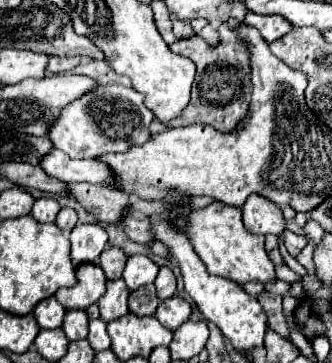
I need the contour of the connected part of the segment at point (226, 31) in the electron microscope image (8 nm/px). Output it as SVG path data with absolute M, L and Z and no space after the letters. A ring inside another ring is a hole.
M223 22L219 26L221 44L217 48L209 48L203 38L191 36L183 40L175 40L171 44L171 52L179 56L187 56L197 66L197 76L191 88L191 100L179 118L167 122L167 126L189 126L189 124L209 124L219 132L233 132L247 116L247 108L251 102L251 66L249 66L249 48L247 42L235 32L235 22Z

